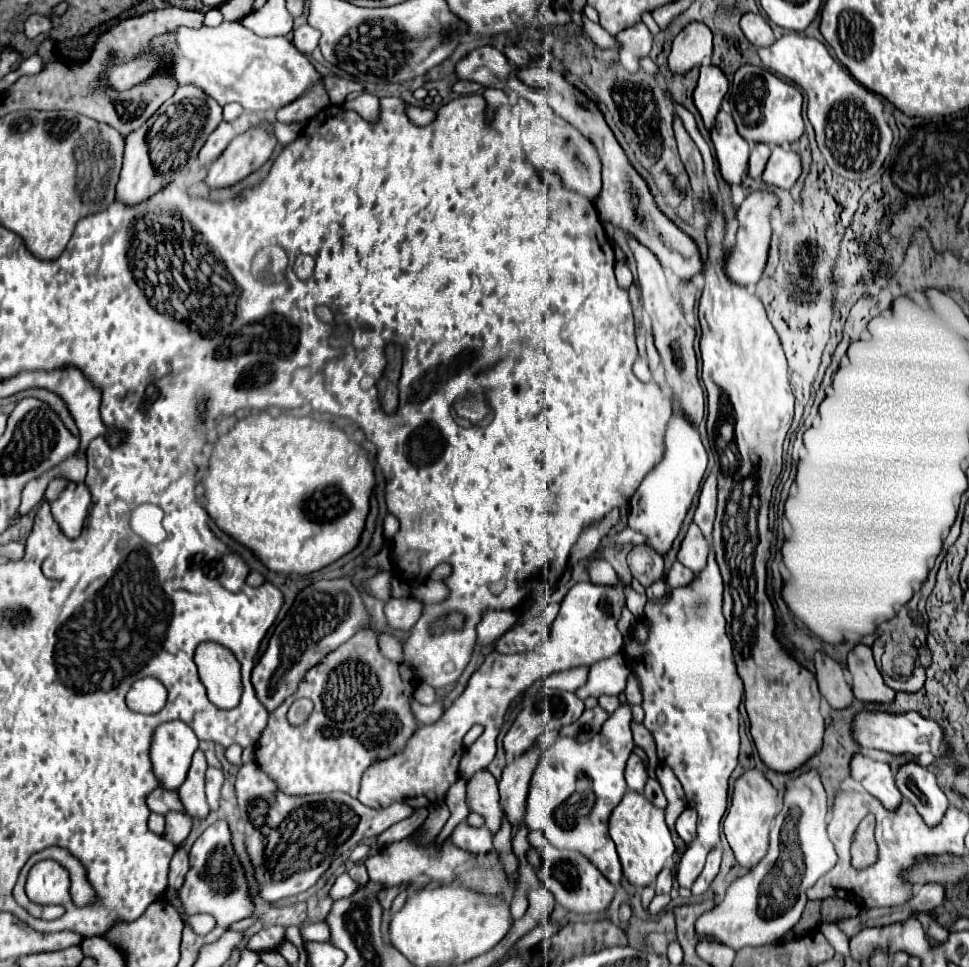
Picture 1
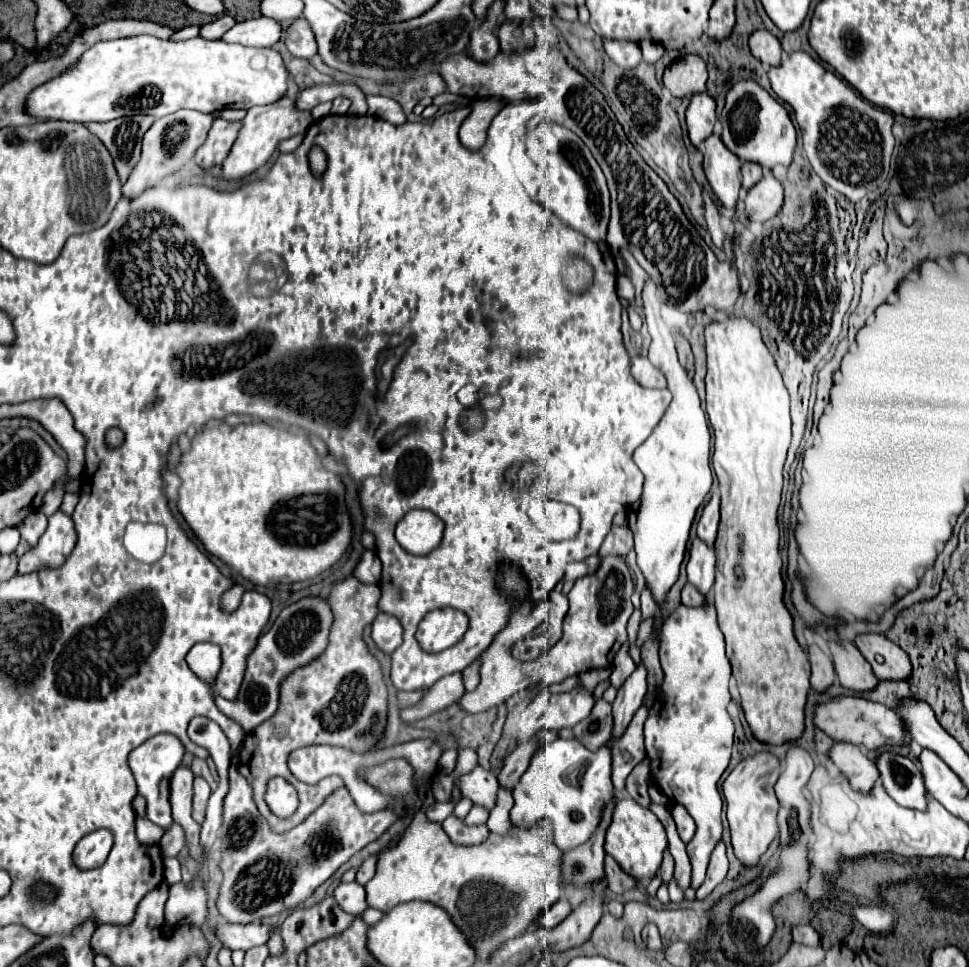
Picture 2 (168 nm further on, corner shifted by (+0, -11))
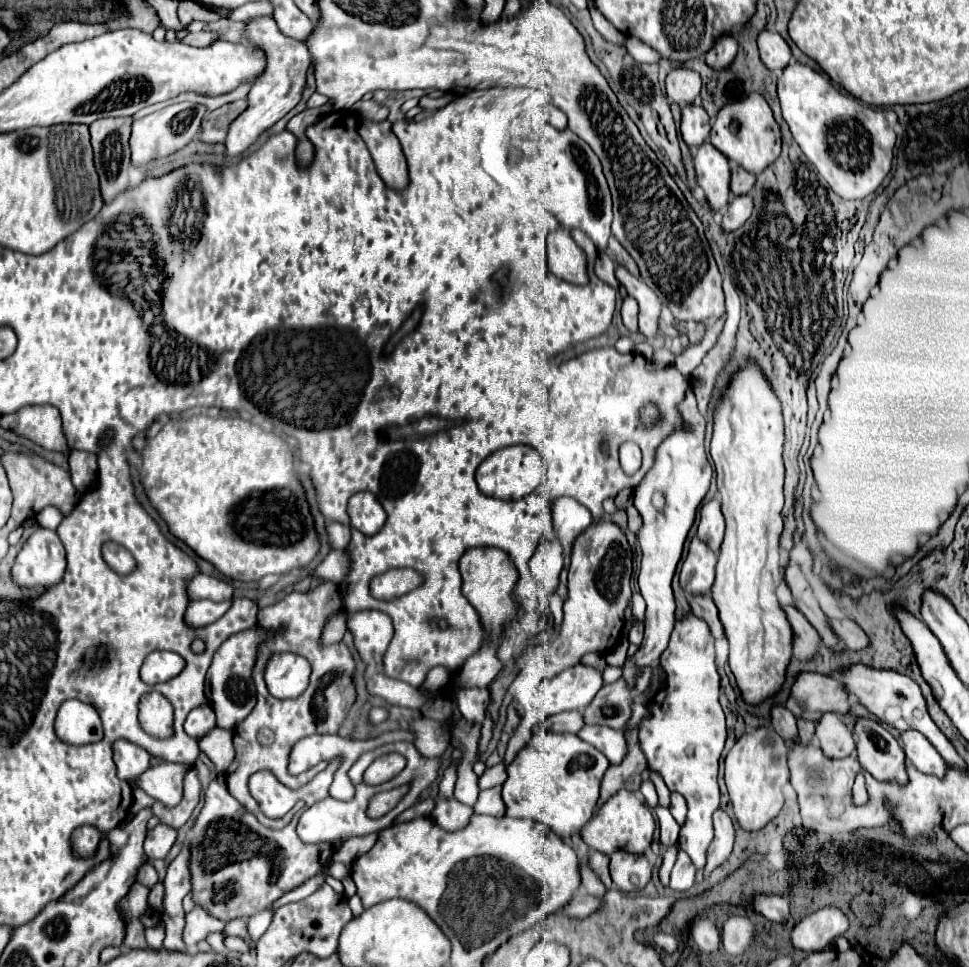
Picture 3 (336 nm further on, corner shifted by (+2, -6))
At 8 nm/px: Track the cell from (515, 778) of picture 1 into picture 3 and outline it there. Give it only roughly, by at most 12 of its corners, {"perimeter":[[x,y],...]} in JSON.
{"perimeter":[[582,712],[554,714],[550,730],[576,734],[584,726]]}

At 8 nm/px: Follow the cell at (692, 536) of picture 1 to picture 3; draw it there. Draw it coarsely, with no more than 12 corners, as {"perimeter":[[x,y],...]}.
{"perimeter":[[700,538],[690,540],[680,570],[686,596],[710,592],[716,554]]}

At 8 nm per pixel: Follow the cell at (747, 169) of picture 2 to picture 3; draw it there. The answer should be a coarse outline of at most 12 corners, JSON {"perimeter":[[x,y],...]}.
{"perimeter":[[732,166],[730,192],[748,194],[756,182],[754,174]]}

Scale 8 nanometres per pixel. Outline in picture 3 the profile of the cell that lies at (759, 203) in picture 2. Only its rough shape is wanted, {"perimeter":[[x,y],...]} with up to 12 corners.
{"perimeter":[[732,196],[722,230],[738,230],[752,214],[752,198]]}

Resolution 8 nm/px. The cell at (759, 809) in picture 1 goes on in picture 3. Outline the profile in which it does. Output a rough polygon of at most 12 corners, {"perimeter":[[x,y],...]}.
{"perimeter":[[772,728],[742,734],[726,786],[746,830],[784,804],[788,746]]}

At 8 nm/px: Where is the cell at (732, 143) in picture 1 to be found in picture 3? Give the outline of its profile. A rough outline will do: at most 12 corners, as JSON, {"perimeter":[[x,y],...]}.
{"perimeter":[[712,144],[694,156],[712,210],[728,206],[730,164]]}

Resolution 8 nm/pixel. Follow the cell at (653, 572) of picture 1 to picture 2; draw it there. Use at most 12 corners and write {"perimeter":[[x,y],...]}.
{"perimeter":[[650,587],[642,589],[642,619],[658,613]]}

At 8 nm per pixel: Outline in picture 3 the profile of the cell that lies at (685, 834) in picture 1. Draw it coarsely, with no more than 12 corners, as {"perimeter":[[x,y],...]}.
{"perimeter":[[670,794],[670,812],[678,824],[684,824],[684,796]]}

